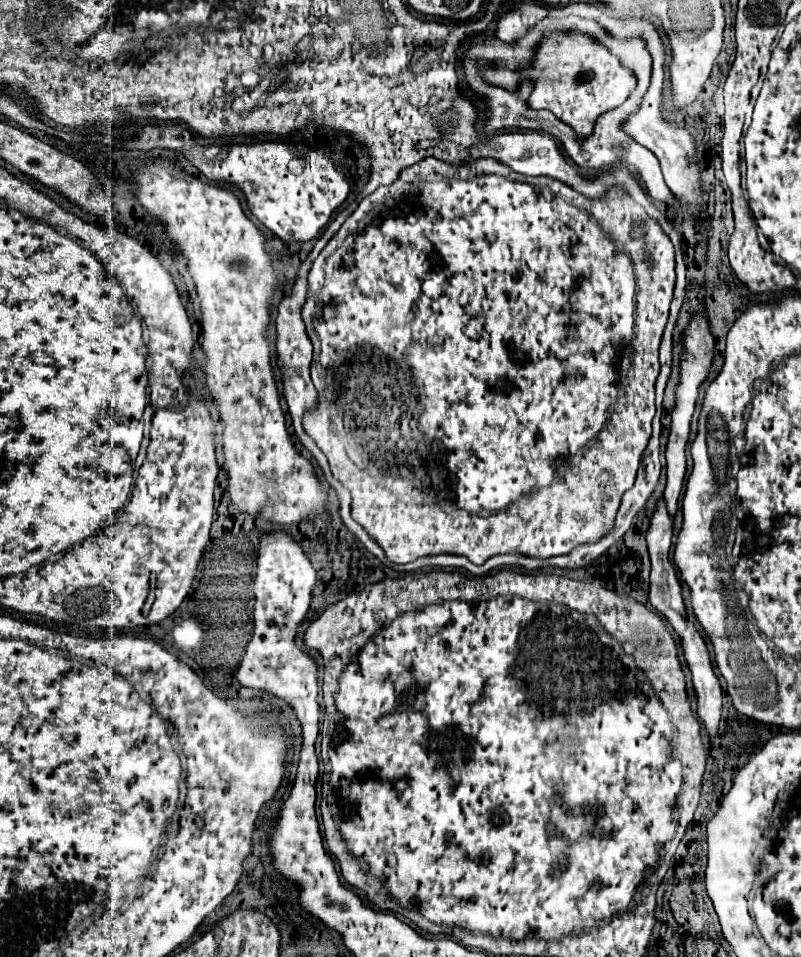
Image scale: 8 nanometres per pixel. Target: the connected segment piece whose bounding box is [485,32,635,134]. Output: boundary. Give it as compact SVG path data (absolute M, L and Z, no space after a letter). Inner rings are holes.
M555 32L541 44L533 62L535 64L531 64L525 72L485 68L485 78L495 86L503 86L505 90L515 90L517 80L525 76L533 78L535 90L531 92L529 106L551 110L557 118L573 126L579 134L587 130L591 132L591 128L587 128L587 122L595 122L595 118L603 112L623 104L635 88L635 76L627 68L623 68L613 54L609 54L603 46L595 44L593 40L575 32ZM579 122L583 124L583 130L579 130Z

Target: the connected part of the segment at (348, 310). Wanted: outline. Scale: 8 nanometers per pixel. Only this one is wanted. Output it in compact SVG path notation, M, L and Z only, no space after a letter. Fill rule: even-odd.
M429 156L407 168L407 184L403 182L401 172L395 184L381 186L363 198L357 210L343 224L349 228L345 242L327 258L325 284L317 294L321 324L317 324L317 318L313 322L313 314L303 314L305 320L311 322L307 328L309 334L313 332L311 338L315 336L317 340L311 378L319 392L317 406L303 418L303 430L327 456L333 476L351 492L353 520L371 534L393 564L407 564L437 554L465 556L473 564L483 564L491 556L509 552L519 552L531 558L551 558L569 554L579 544L591 544L611 532L621 496L633 486L641 454L651 438L659 346L675 286L675 250L669 236L663 232L661 224L647 216L645 208L635 204L629 192L621 186L605 190L601 198L587 198L551 176L479 176L495 174L495 168L501 168L501 164L495 166L495 160L491 158L477 158L475 162L453 166ZM633 332L635 352L627 378L627 366L623 368L623 362L627 362L627 348L631 346ZM435 444L441 446L437 458ZM509 506L511 516L505 516Z

